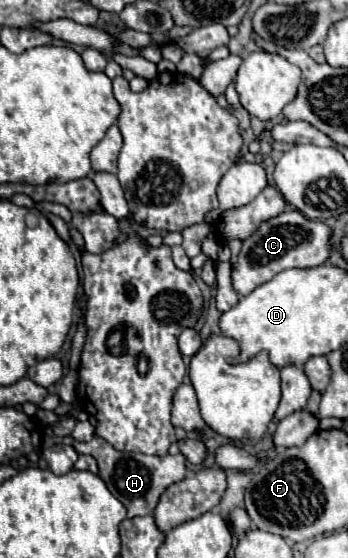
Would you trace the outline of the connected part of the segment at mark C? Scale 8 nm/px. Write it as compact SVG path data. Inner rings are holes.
M293 208L271 218L269 222L263 222L261 228L243 242L237 266L231 274L235 292L249 294L257 286L271 280L275 274L289 268L313 268L325 264L331 254L329 240L331 240L331 228L325 222L309 220L305 218L305 214Z

